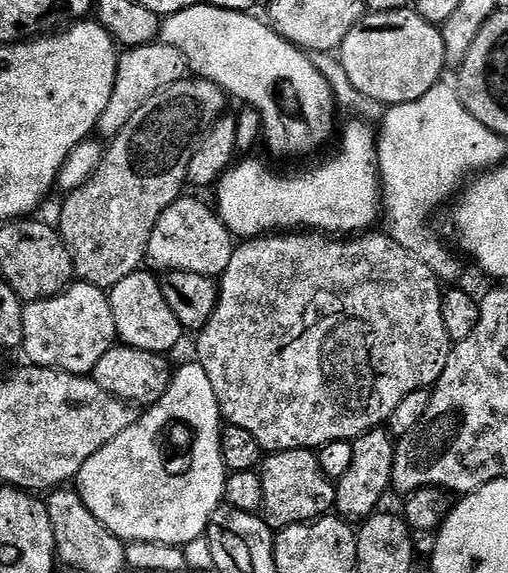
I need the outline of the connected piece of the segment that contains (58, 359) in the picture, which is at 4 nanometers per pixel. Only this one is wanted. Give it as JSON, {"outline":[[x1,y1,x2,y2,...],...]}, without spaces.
{"outline":[[77,280,63,293,56,294,53,298,45,298,42,302,28,303,23,309,23,340,20,349,25,350,26,356,29,357,26,359,34,366,89,376,92,375,95,364,103,360,103,356,117,341,115,316,111,312,108,293,98,286]]}

